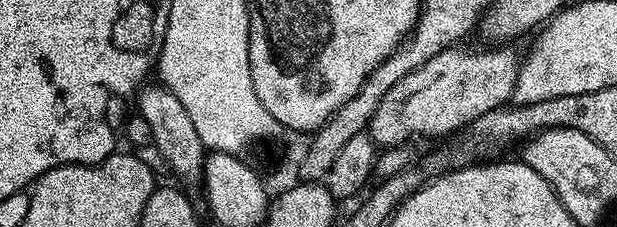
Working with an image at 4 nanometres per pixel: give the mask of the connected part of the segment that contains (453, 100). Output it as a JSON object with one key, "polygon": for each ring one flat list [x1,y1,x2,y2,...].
{"polygon":[[491,47,477,53,463,53,460,49,448,49,419,68,413,69,395,83,380,101,376,109,385,117,385,129,381,129,380,148,394,148,403,142,421,135,425,137,447,137,469,125,479,115,504,106,513,95,517,75,503,75,503,47]]}

